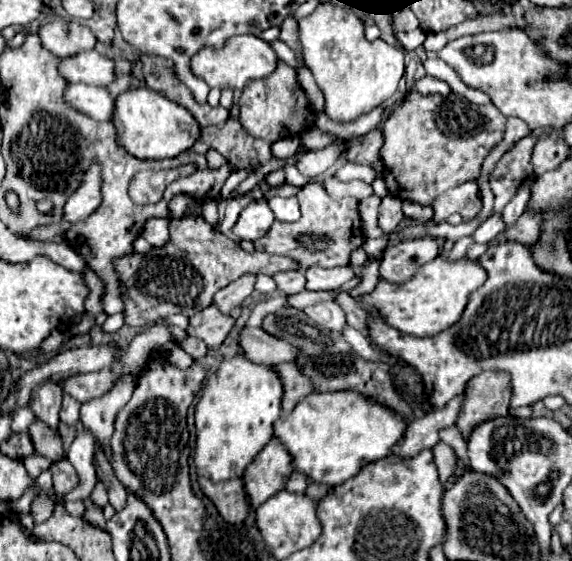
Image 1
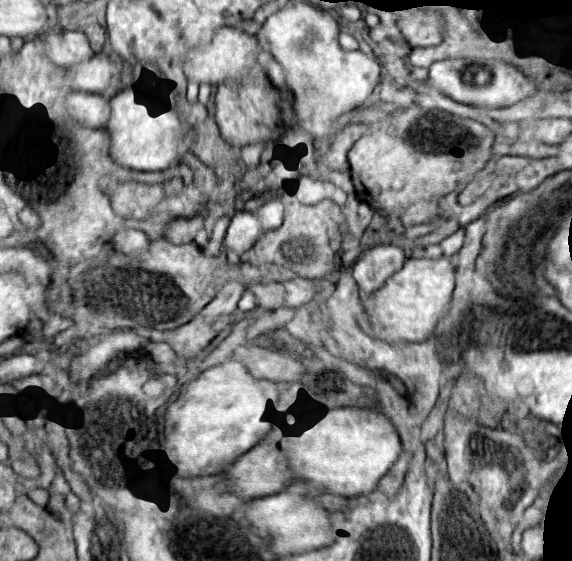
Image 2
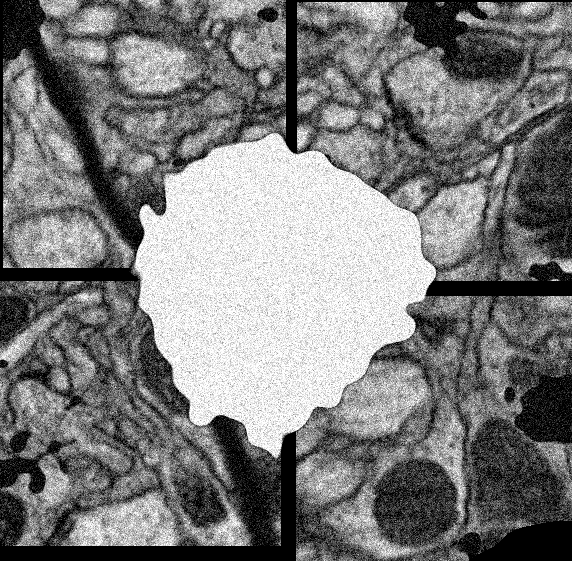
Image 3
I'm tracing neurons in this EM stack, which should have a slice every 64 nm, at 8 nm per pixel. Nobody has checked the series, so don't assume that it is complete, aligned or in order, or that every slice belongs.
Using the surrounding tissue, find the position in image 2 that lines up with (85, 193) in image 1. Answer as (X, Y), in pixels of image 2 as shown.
(67, 203)

